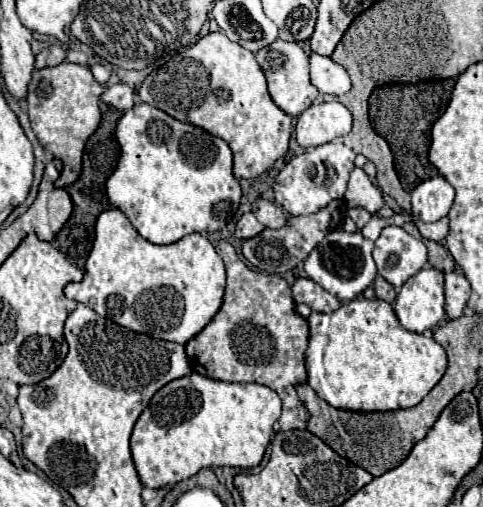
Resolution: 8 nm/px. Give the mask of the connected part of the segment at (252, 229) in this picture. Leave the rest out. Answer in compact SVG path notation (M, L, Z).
M244 213L236 223L236 237L250 239L250 237L256 237L262 229L264 225L254 217L254 213Z

